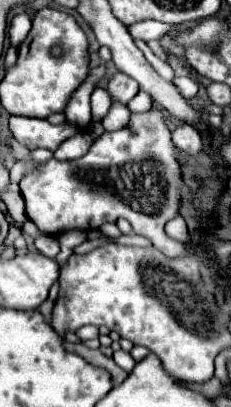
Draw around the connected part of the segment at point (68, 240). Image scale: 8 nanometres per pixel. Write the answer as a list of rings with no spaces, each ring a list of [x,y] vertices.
[[[73,229],[60,234],[57,239],[61,250],[56,256],[55,261],[61,267],[73,253],[74,247],[79,246],[87,239],[87,231]]]

